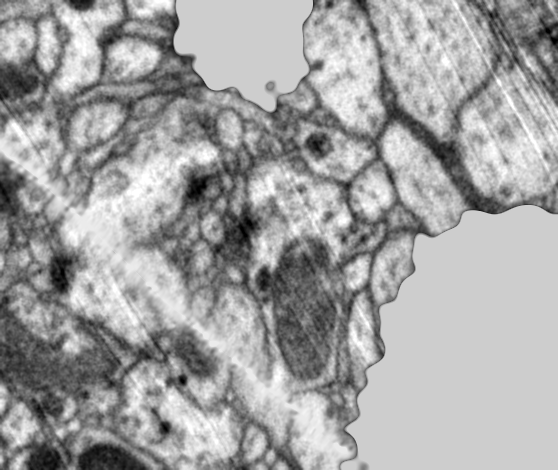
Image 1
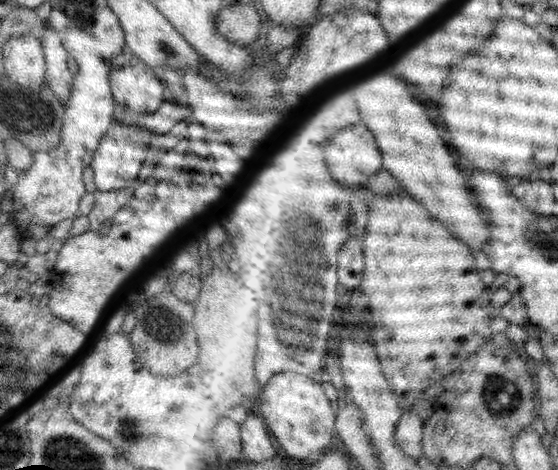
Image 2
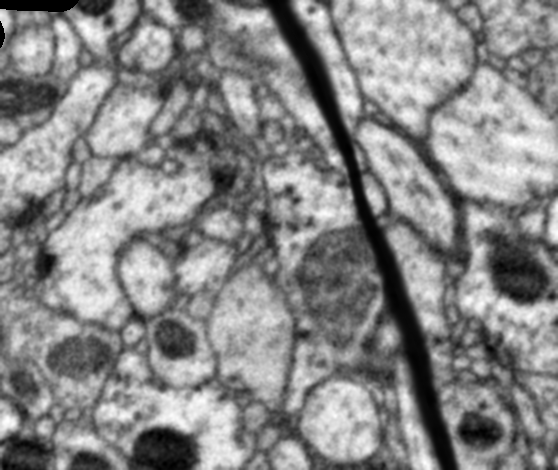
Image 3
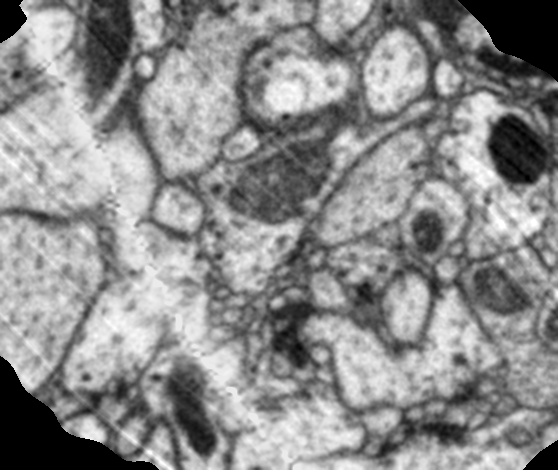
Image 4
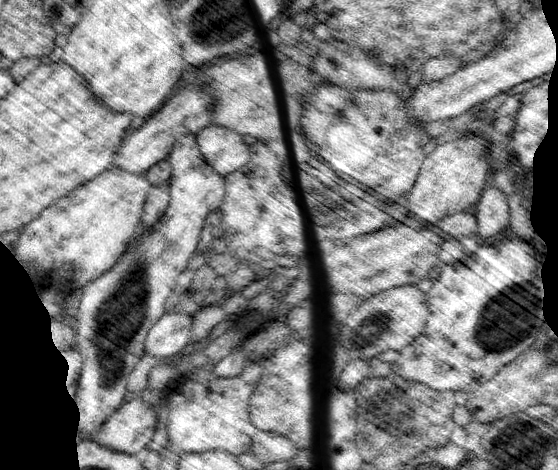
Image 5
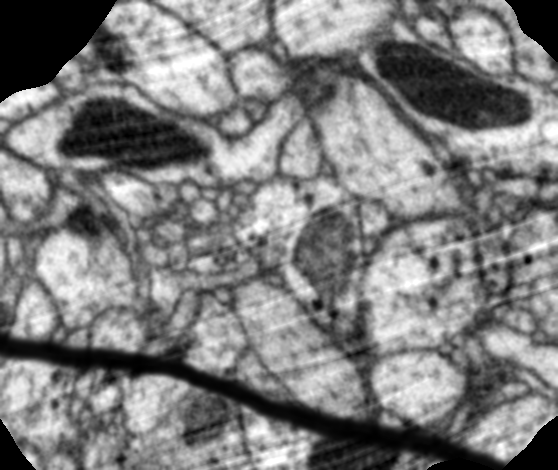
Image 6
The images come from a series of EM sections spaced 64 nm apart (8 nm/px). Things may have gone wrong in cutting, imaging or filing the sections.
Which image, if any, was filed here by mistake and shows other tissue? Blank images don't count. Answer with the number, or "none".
none

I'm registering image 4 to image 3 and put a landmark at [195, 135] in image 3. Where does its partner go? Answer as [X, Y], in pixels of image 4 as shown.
[284, 358]

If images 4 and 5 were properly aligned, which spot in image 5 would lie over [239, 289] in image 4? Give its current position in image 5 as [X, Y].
[230, 251]

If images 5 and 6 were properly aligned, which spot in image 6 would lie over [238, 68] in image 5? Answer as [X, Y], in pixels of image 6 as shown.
[394, 120]

